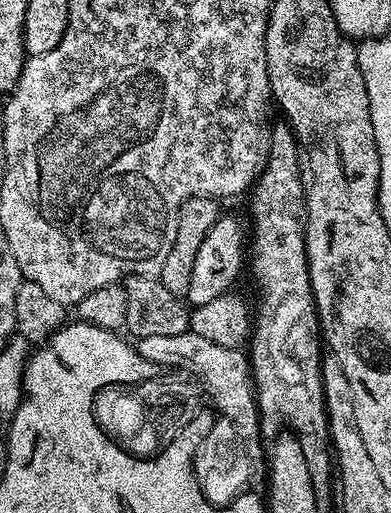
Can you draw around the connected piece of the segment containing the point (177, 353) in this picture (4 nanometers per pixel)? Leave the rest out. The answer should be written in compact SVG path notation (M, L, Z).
M189 330L180 335L144 338L137 341L136 347L139 355L150 364L188 370L197 376L201 380L201 389L213 393L213 399L222 404L222 412L234 420L234 428L238 428L238 436L242 436L242 448L248 448L255 454L261 451L261 416L258 413L257 397L253 393L249 357L241 349L218 346Z

